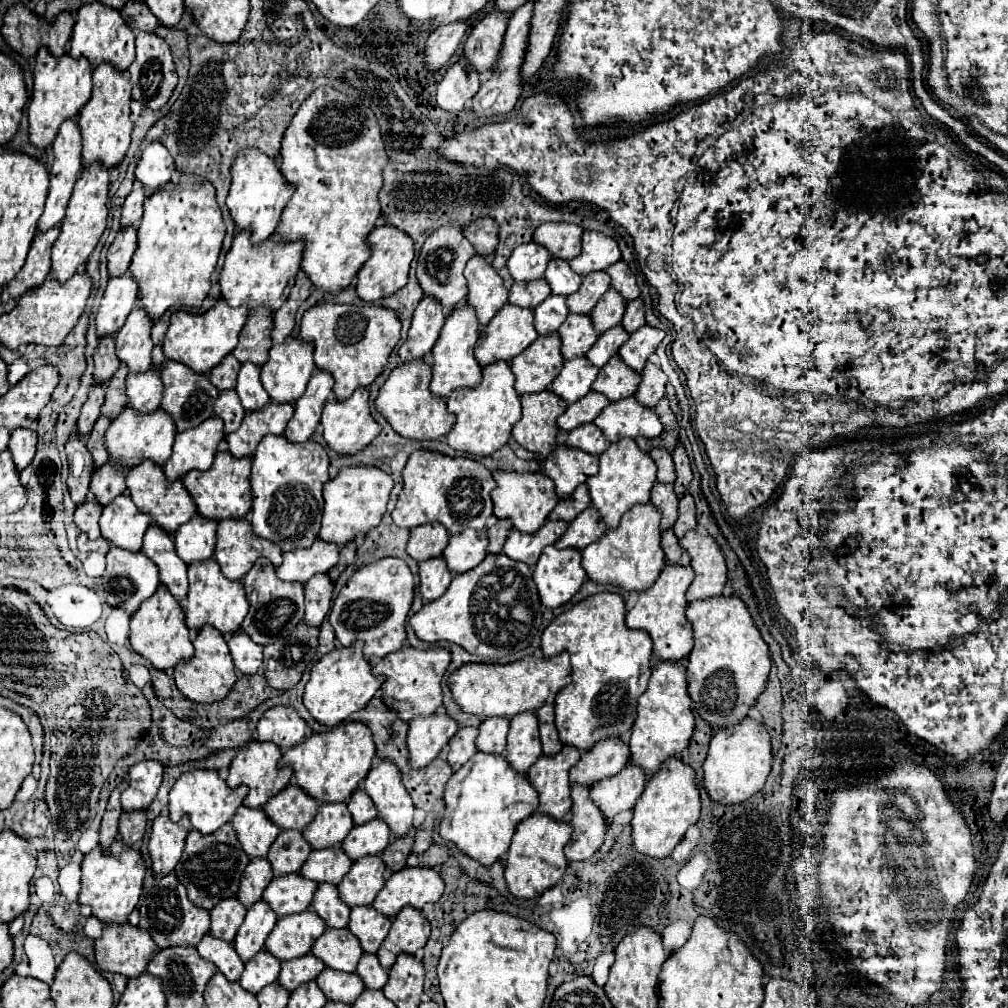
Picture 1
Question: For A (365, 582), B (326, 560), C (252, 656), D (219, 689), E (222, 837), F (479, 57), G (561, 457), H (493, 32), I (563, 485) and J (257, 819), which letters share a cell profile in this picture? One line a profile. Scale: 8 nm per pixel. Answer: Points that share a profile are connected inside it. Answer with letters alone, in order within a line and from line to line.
A
B
C
D
E
F H
G I
J

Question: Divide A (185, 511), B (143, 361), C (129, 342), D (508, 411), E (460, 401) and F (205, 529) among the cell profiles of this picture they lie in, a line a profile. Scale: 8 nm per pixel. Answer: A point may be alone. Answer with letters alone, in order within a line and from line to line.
A
B C
D E
F

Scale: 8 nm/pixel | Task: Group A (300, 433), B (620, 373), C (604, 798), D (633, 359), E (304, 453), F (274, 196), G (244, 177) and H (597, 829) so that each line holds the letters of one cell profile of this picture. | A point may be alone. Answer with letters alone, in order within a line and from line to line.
A
B
C
D
E
F G
H

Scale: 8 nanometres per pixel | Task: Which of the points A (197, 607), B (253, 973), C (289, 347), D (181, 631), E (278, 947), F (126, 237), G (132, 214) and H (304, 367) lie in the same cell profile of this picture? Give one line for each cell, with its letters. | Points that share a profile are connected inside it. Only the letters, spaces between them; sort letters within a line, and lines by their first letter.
A
B
C H
D
E
F
G

